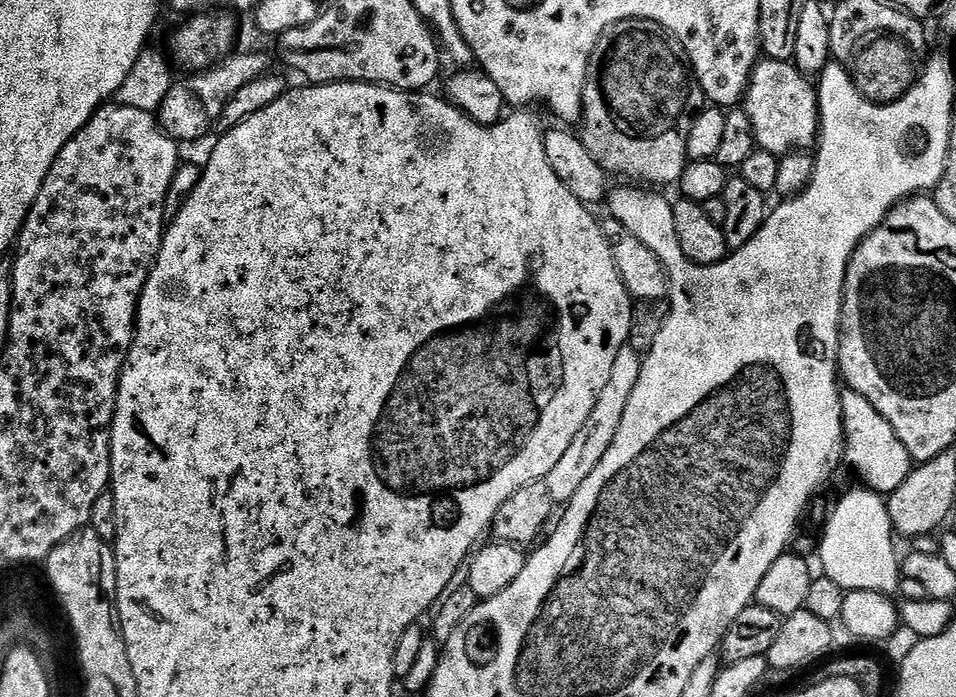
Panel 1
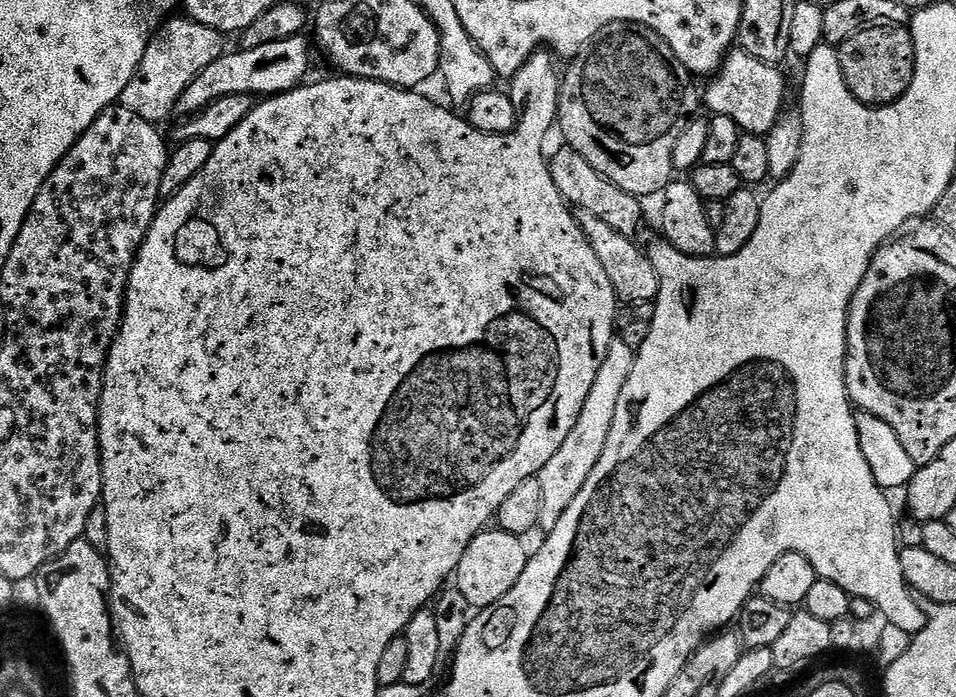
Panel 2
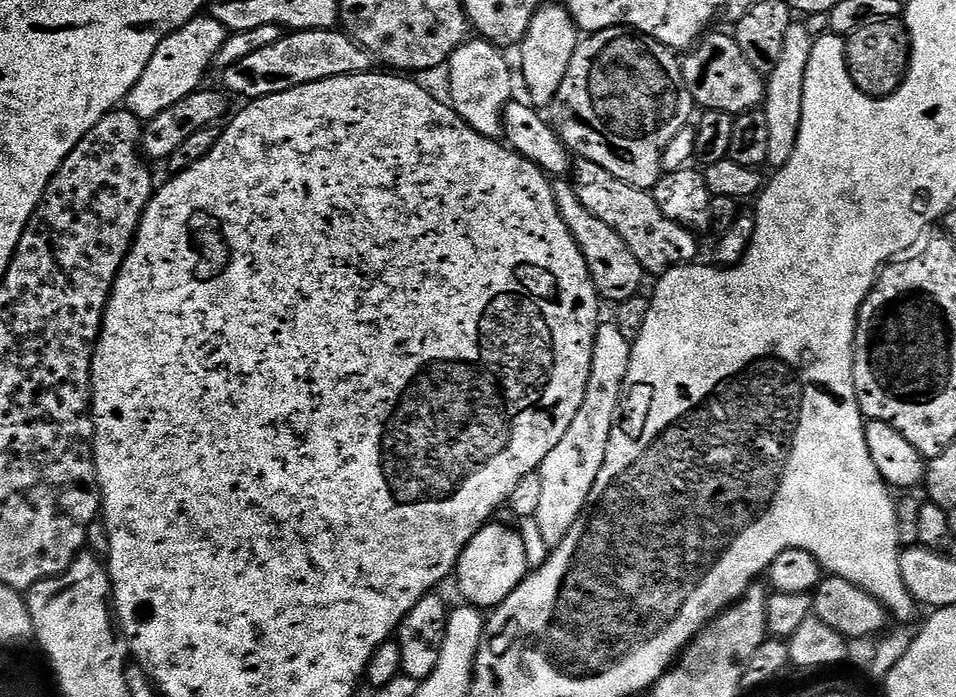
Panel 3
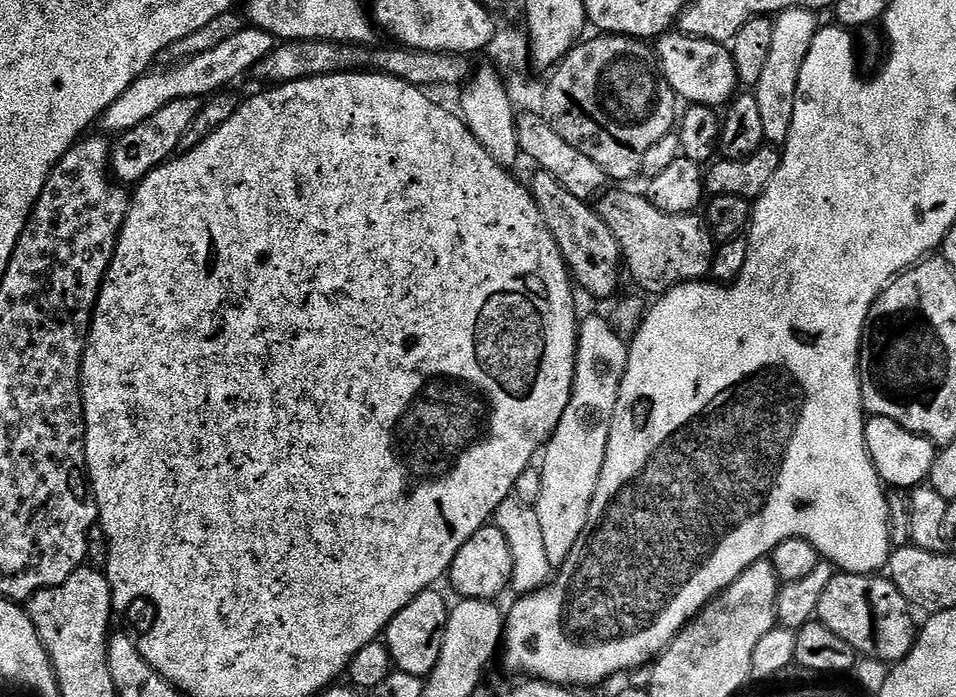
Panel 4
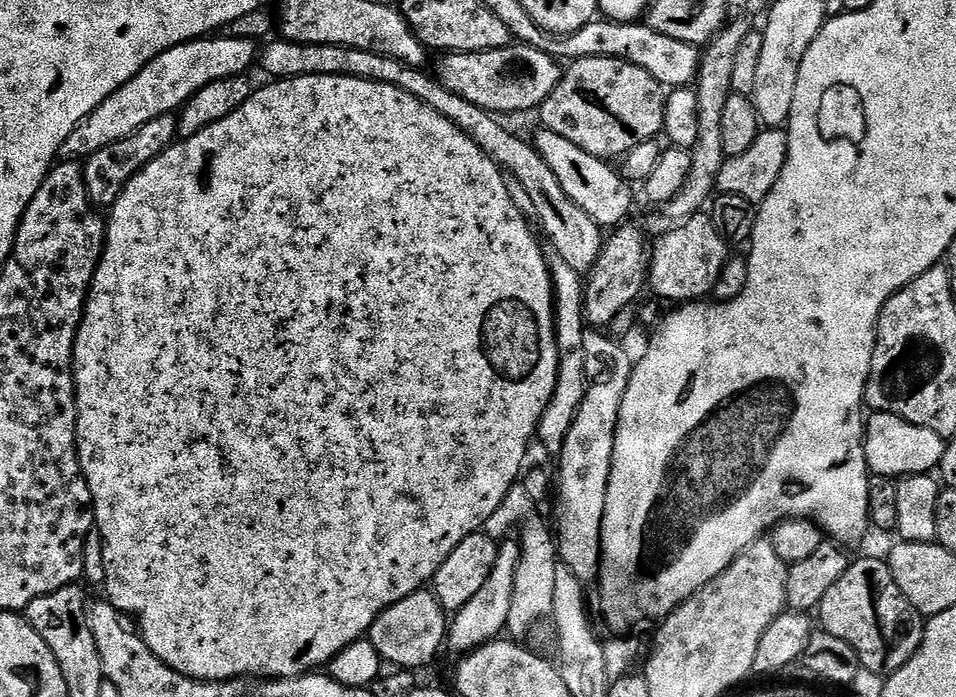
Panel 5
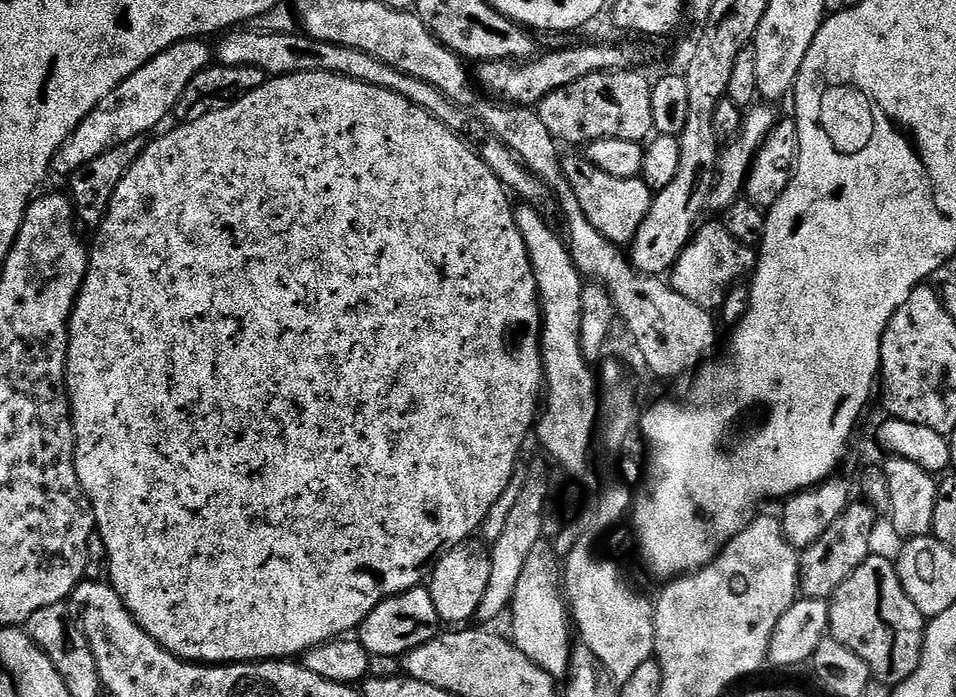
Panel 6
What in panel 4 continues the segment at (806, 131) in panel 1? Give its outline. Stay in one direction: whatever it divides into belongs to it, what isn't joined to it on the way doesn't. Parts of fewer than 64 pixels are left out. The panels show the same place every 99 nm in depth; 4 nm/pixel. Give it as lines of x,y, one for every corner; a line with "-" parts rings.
669,30
655,41
654,55
666,82
670,82
677,97
681,101
688,100
684,102
689,105
704,104
707,108
719,109
737,95
736,63
731,51
721,41
686,36
679,30

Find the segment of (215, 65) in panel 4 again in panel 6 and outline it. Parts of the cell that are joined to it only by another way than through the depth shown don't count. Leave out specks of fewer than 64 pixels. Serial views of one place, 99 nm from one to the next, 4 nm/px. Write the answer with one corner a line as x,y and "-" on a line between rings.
203,39
183,40
173,48
155,56
142,70
130,74
98,104
86,119
72,132
70,138
58,149
52,159
51,171
56,175
71,177
87,162
92,162
100,154
121,145
122,142
147,137
151,128
156,128
175,109
182,98
186,86
203,68
209,67
210,48

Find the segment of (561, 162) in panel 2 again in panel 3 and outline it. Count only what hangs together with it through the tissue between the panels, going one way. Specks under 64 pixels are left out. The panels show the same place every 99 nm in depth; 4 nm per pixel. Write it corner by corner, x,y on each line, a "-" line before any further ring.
577,159
570,168
570,183
576,193
578,202
594,214
594,218
602,218
626,246
630,246
630,254
638,258
645,273
663,274
680,264
690,264
697,259
696,240
692,229
683,228
678,222
670,222
662,210
658,210
658,202
654,202
651,191
635,188
610,174
610,170
602,170
602,166
594,166
594,162

